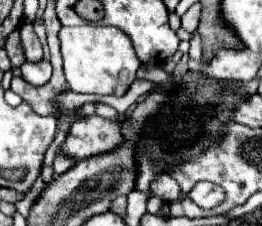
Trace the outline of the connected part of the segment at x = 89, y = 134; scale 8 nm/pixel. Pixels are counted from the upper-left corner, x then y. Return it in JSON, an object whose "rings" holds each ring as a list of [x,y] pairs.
{"rings":[[[97,114],[87,116],[83,120],[77,120],[71,126],[71,132],[61,146],[61,150],[75,160],[83,160],[87,156],[103,154],[107,150],[113,150],[115,146],[121,144],[121,122],[125,120],[125,114],[119,114],[117,120],[101,118]]]}

